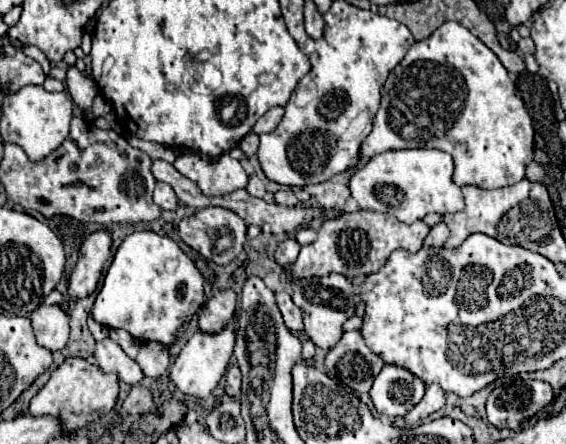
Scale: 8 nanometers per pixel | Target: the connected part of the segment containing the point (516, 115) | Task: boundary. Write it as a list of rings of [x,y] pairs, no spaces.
[[[447,21],[435,29],[431,37],[417,41],[407,51],[403,61],[391,71],[381,89],[381,107],[375,115],[373,131],[361,145],[359,165],[351,167],[349,173],[383,151],[427,147],[441,149],[453,157],[455,185],[499,189],[515,185],[525,177],[525,167],[533,161],[533,133],[533,121],[525,109],[525,103],[517,97],[517,89],[495,53],[461,23]]]

